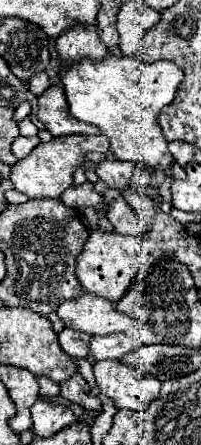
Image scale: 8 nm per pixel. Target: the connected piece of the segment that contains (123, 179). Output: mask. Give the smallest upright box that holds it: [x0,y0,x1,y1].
[94,159,136,189]

